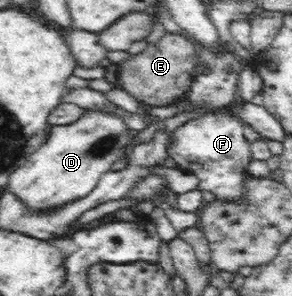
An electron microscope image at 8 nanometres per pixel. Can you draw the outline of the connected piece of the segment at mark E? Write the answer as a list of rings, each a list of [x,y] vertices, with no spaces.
[[[181,35],[163,38],[159,44],[148,44],[143,52],[118,64],[119,87],[129,90],[139,103],[147,102],[153,107],[171,105],[183,98],[192,87],[191,72],[195,60],[198,58],[195,58],[195,49],[189,40]]]

